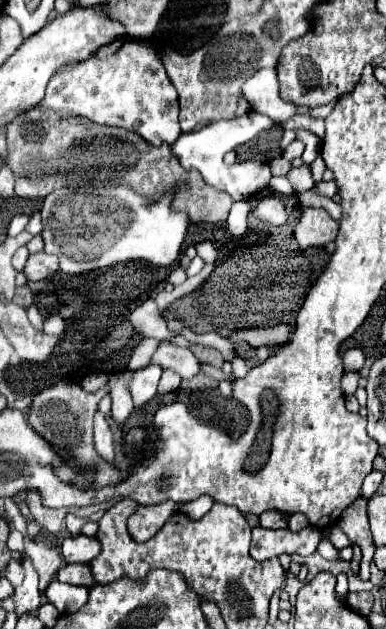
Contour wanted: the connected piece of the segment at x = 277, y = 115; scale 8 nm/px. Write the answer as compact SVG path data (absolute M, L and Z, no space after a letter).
M265 68L255 72L243 84L243 96L251 102L253 110L261 110L261 114L287 124L295 118L297 106L291 102L283 102L279 96L279 80L273 68Z

